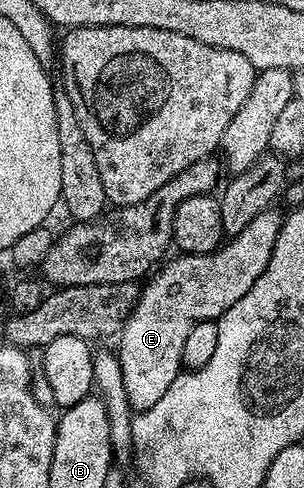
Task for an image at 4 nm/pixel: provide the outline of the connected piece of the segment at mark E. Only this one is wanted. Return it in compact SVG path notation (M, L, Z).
M272 207L261 211L261 215L257 215L253 223L249 223L249 227L245 227L245 231L234 234L214 253L183 253L175 258L172 256L164 260L146 278L133 311L127 316L127 321L117 334L117 352L125 379L125 391L129 395L132 410L153 407L153 403L157 403L157 399L161 399L161 395L169 391L169 383L173 383L173 379L177 379L177 375L184 368L183 352L185 339L189 339L189 331L193 331L197 323L215 321L222 317L225 311L229 311L229 307L233 307L233 303L237 303L237 299L241 299L241 295L245 295L245 291L249 291L249 287L253 287L253 283L257 283L257 279L261 279L265 267L269 267L277 235L283 226L284 214L278 213L277 210L278 208Z

